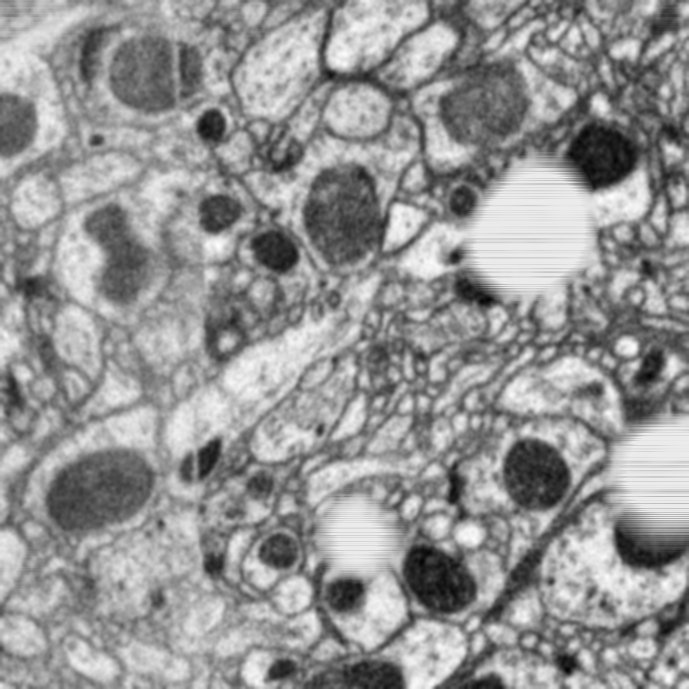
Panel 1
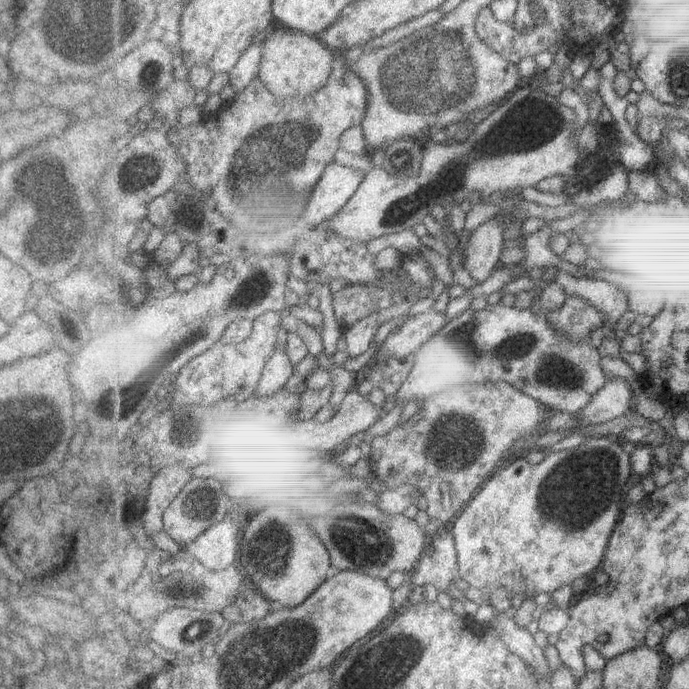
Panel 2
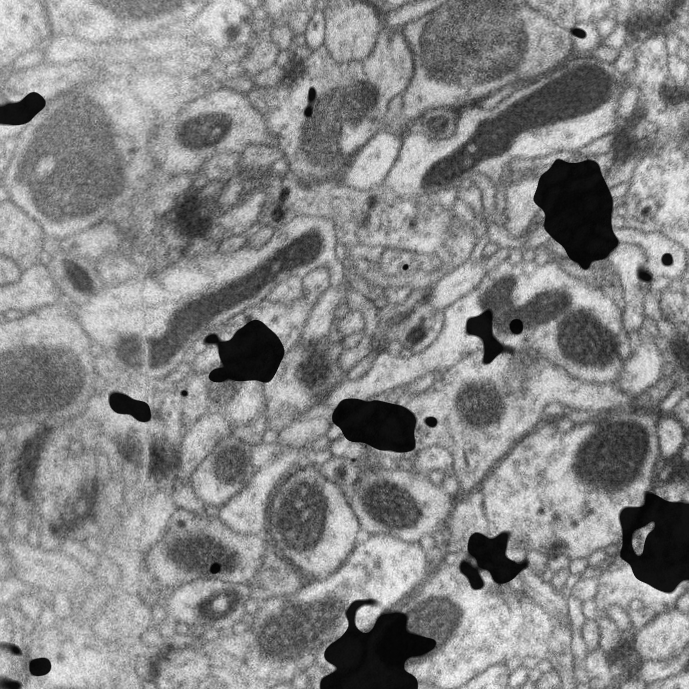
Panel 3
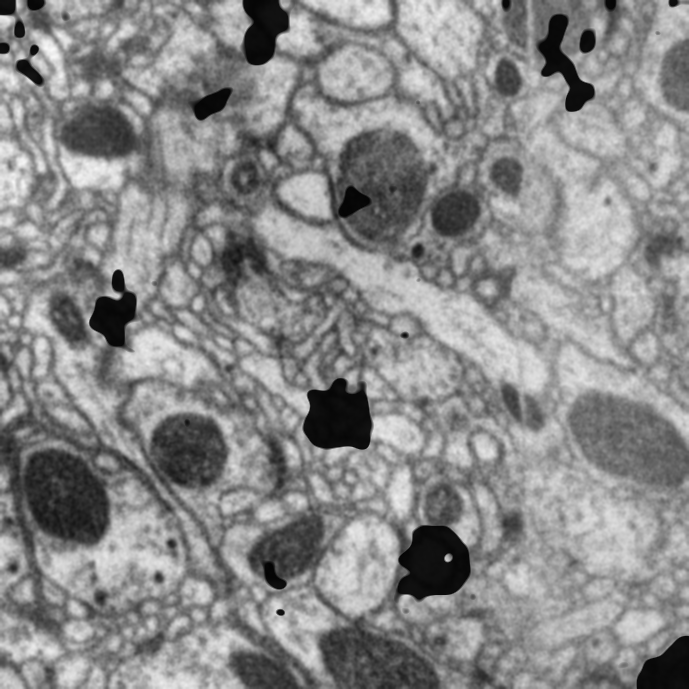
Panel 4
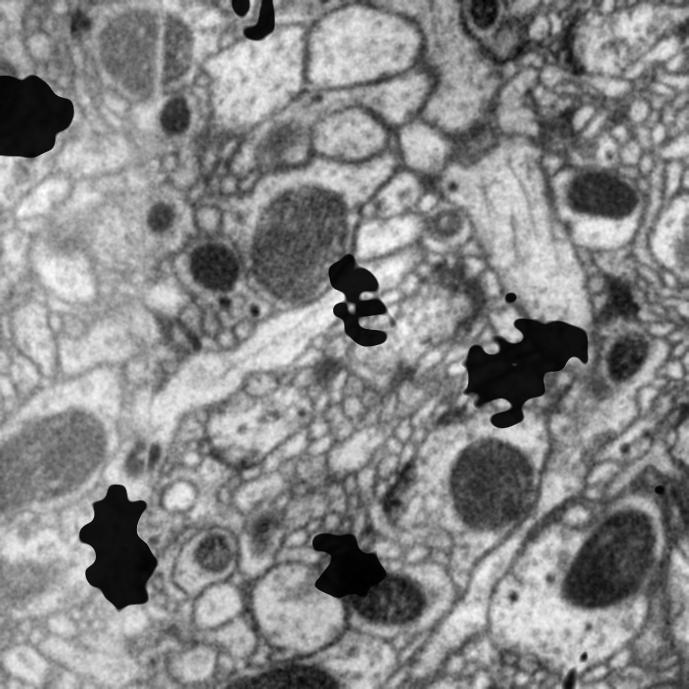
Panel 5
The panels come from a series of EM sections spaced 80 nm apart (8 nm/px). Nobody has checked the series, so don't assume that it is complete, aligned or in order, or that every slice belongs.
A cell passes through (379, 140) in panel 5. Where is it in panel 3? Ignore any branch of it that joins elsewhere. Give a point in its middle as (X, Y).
(350, 29)

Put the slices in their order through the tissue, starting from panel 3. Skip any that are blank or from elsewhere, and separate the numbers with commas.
3, 2, 1, 4, 5

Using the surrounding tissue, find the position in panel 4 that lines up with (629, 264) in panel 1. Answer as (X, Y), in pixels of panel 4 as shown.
(95, 226)

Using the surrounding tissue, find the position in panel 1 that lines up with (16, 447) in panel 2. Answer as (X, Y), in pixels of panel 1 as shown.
(108, 500)

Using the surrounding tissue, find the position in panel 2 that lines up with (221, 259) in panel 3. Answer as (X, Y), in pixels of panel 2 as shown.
(177, 300)

